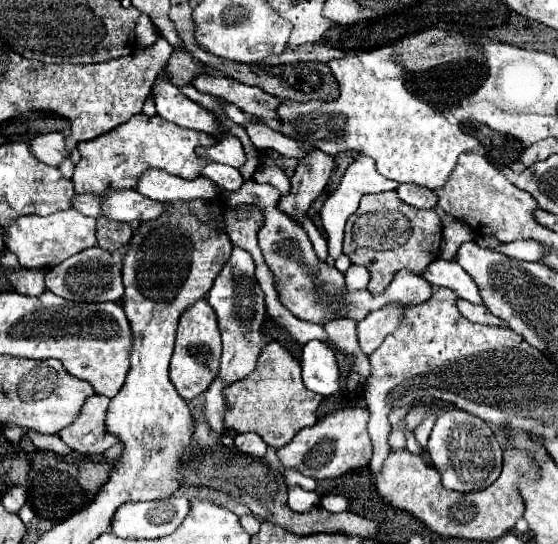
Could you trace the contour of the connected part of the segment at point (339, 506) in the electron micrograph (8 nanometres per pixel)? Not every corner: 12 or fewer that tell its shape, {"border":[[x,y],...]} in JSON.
{"border":[[326,495],[320,505],[326,511],[340,513],[348,509],[342,495]]}

